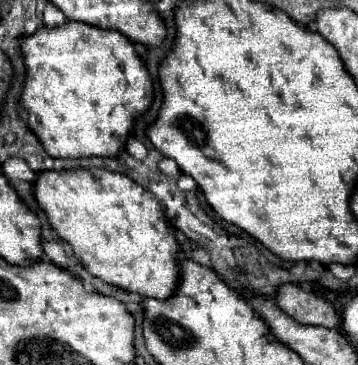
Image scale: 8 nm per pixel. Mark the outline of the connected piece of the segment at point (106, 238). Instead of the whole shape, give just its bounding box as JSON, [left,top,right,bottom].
[34,170,180,300]

